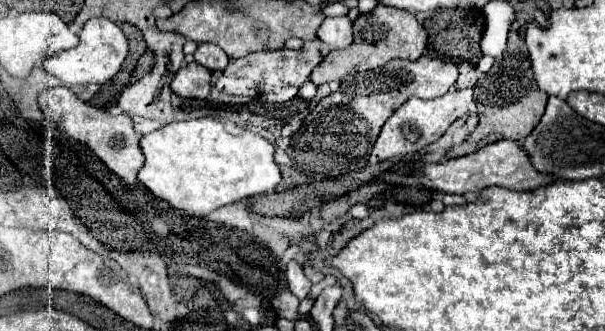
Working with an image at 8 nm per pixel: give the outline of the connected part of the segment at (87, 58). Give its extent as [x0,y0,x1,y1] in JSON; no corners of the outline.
[44,17,128,85]

